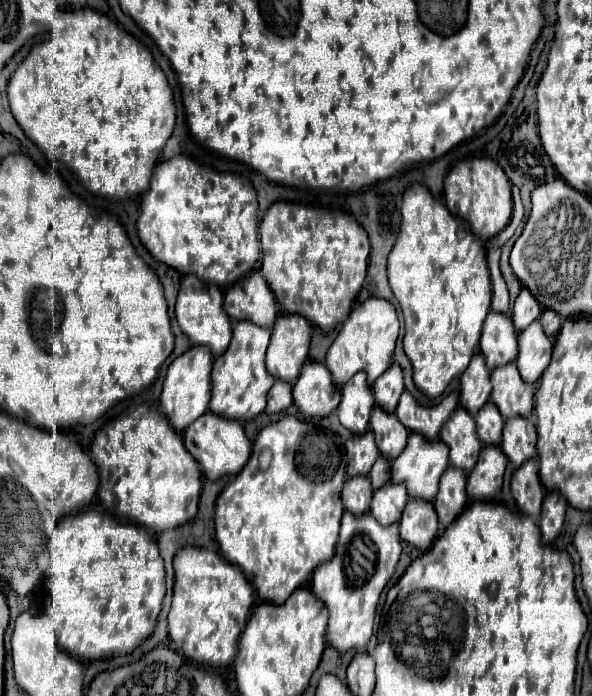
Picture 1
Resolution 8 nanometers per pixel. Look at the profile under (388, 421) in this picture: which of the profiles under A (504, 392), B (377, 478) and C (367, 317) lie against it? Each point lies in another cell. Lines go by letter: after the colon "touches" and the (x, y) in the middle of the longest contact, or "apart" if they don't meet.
A: apart
B: touches (386, 456)
C: apart

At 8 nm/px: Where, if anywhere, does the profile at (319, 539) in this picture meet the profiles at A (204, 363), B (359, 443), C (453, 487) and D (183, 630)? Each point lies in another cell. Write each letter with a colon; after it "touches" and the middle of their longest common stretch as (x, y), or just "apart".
A: apart
B: touches (345, 459)
C: apart
D: touches (240, 569)

